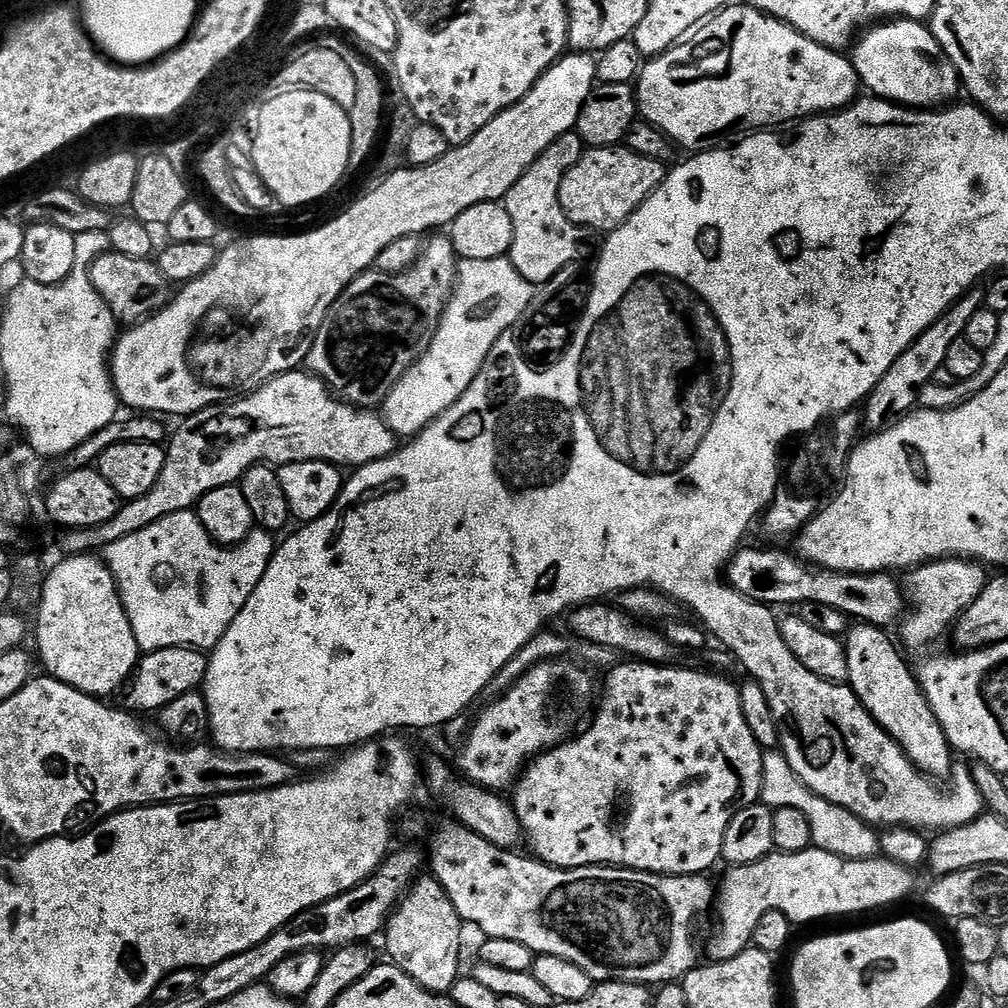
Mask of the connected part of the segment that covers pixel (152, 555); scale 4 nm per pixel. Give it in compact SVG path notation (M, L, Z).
M189 510L158 518L158 522L146 526L146 530L118 538L118 542L103 549L102 559L116 580L116 589L120 592L126 618L130 618L141 653L157 652L163 648L211 650L222 634L226 634L230 622L238 618L238 610L246 606L258 582L262 582L262 574L266 574L266 566L270 566L277 547L277 537L263 530L252 531L241 544L217 544L210 534L206 534L195 511Z

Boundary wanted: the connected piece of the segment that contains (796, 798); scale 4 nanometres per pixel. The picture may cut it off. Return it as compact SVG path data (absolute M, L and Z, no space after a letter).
M768 750L764 752L760 800L773 810L786 806L794 806L794 810L802 810L802 814L806 814L806 818L810 822L813 845L830 854L845 856L848 860L870 860L879 853L880 838L877 829L873 825L867 824L862 818L855 816L850 810L814 794L796 777L792 767L788 765L783 751Z

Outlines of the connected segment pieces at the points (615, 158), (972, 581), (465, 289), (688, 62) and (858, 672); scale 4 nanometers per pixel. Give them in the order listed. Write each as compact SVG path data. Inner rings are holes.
M626 146L588 148L562 178L560 205L571 224L607 234L628 221L630 214L634 214L634 210L638 210L638 206L642 206L648 195L664 181L665 175L665 161L642 158Z
M949 558L946 560L931 560L909 571L902 580L902 591L907 607L911 609L903 617L899 625L899 639L904 639L903 647L924 648L932 644L940 635L947 633L950 626L955 625L964 612L974 602L976 593L981 592L990 576L983 563L971 558Z
M508 256L457 263L452 295L444 305L438 330L422 358L390 390L382 406L384 421L400 438L411 438L433 424L474 382L490 350L530 306L534 286L514 270Z
M736 2L733 8L721 8L675 48L651 57L641 67L634 84L639 115L664 133L673 145L681 144L692 154L711 152L741 134L772 130L805 118L838 112L857 99L856 91L861 88L860 76L843 51L822 46L789 24L764 16L743 2Z
M857 623L849 627L844 640L847 683L866 711L876 719L878 726L894 738L917 770L929 778L947 777L954 767L954 749L948 744L938 718L934 718L934 710L930 710L915 671L910 664L908 668L904 661L905 653L888 635L885 629L875 628L872 624Z

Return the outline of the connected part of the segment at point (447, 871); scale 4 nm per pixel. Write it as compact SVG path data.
M449 822L445 828L440 828L432 836L432 849L428 856L432 859L431 875L446 890L450 902L454 902L454 910L458 910L461 920L465 925L481 928L485 937L510 938L510 942L522 942L522 946L529 948L533 954L541 956L553 956L554 958L566 958L566 962L574 962L578 970L586 970L586 974L594 982L605 980L617 980L618 982L630 982L631 984L643 984L645 986L659 986L679 981L692 968L697 967L696 944L692 941L692 927L696 924L696 916L711 909L714 904L714 884L708 881L707 875L699 876L659 876L653 872L639 872L633 868L618 868L615 866L593 866L590 868L552 868L549 864L543 864L541 860L531 855L519 856L519 851L499 848L486 838L474 834L464 825Z

